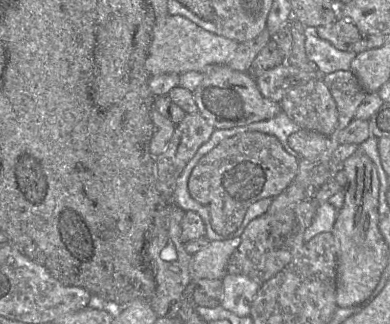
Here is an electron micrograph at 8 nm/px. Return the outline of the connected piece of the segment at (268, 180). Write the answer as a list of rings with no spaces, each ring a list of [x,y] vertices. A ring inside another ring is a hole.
[[[246,131],[224,139],[199,160],[190,175],[188,190],[194,200],[209,208],[213,230],[218,234],[228,235],[239,228],[251,204],[279,195],[293,181],[297,171],[298,161],[284,150],[275,136]]]

